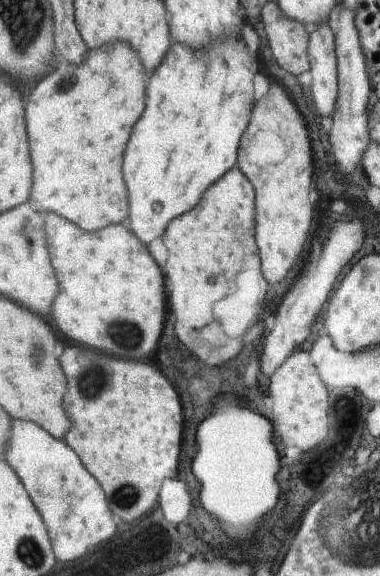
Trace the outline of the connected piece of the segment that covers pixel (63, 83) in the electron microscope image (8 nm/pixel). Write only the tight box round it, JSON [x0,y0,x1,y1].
[25,40,148,232]

